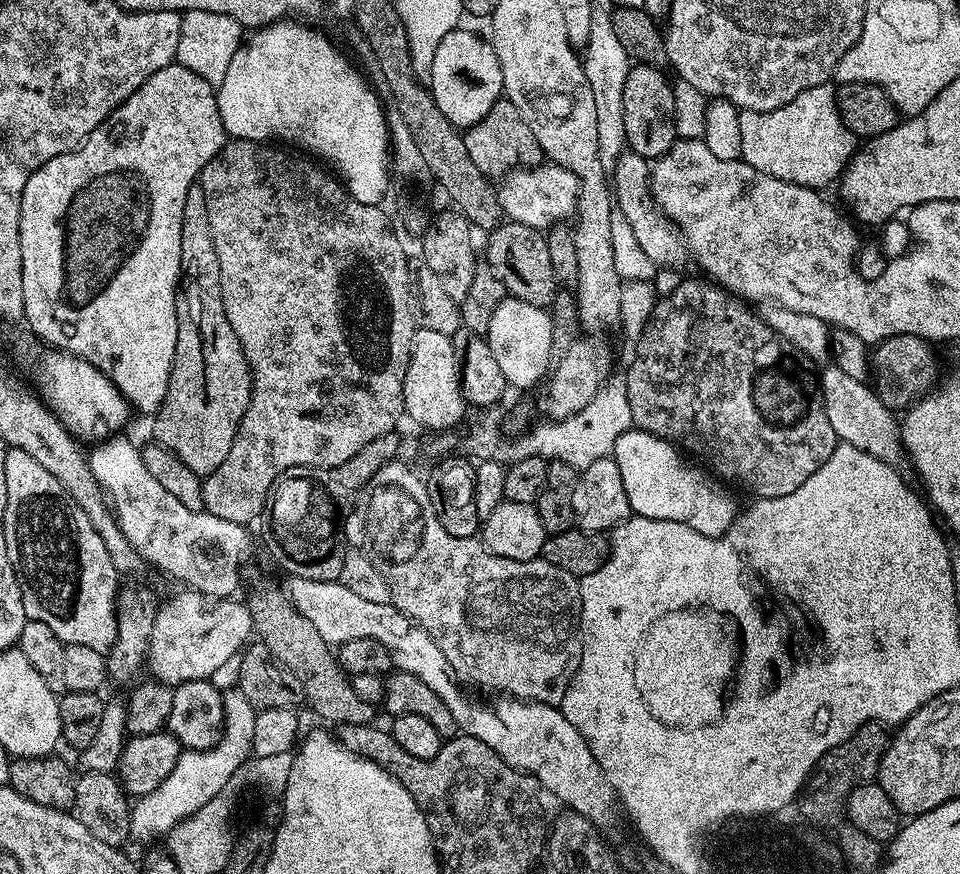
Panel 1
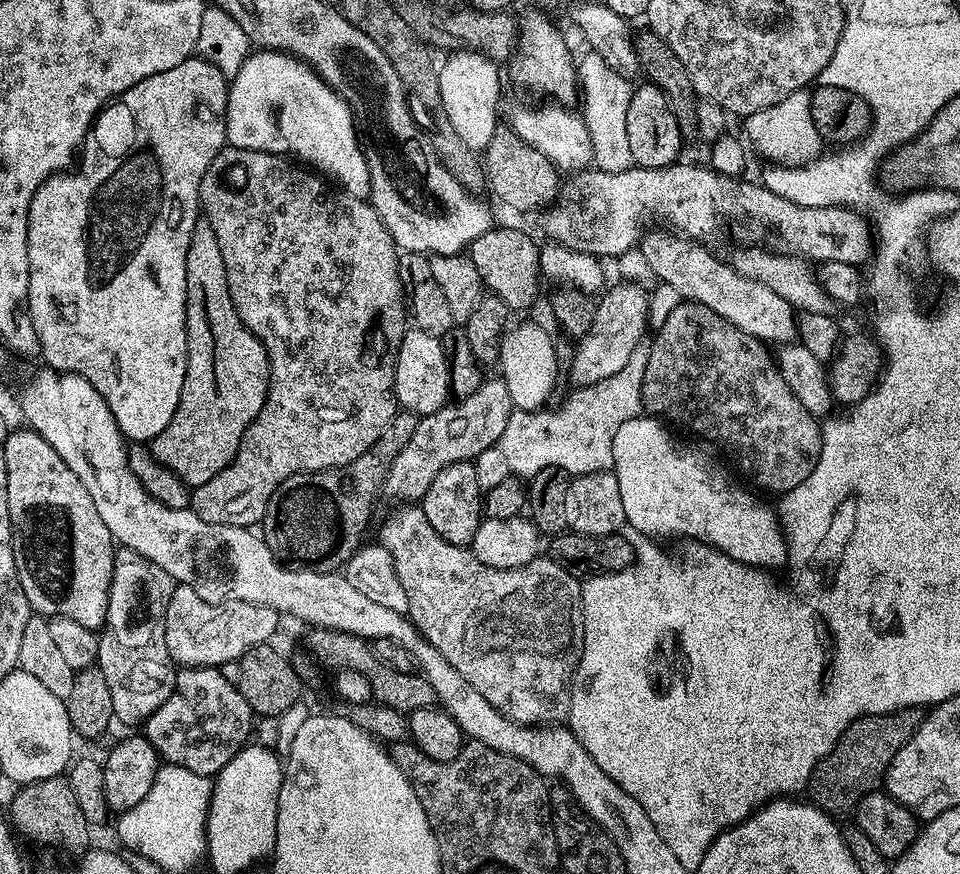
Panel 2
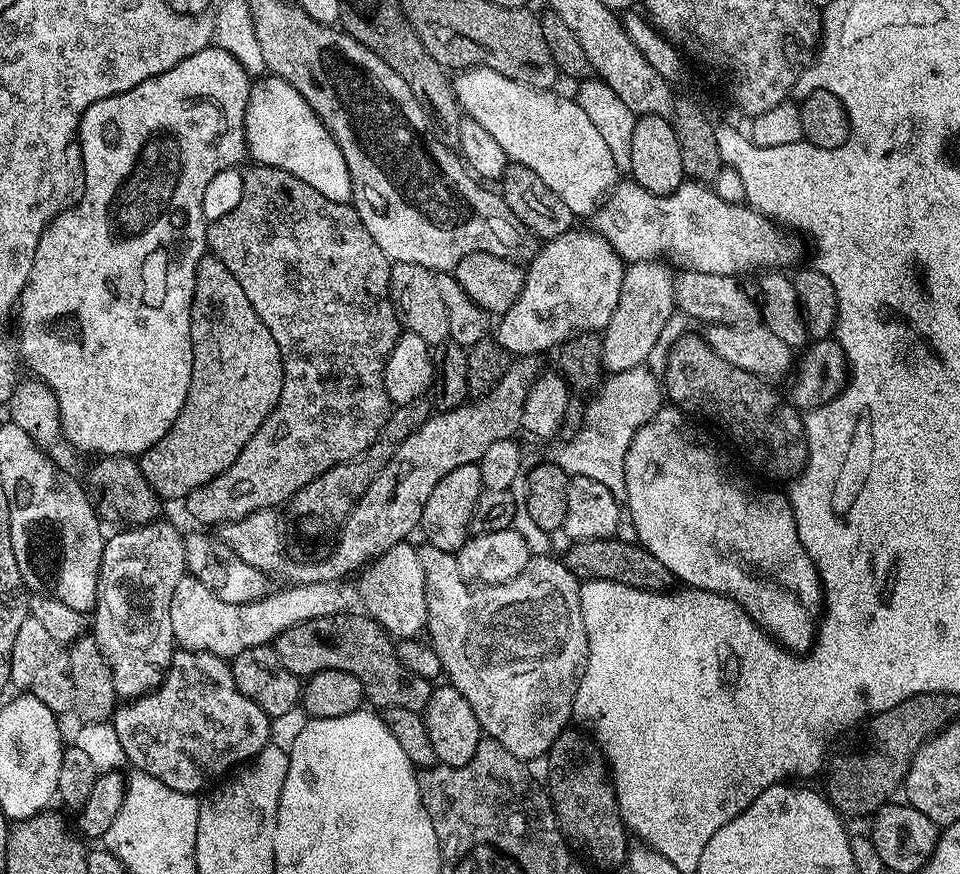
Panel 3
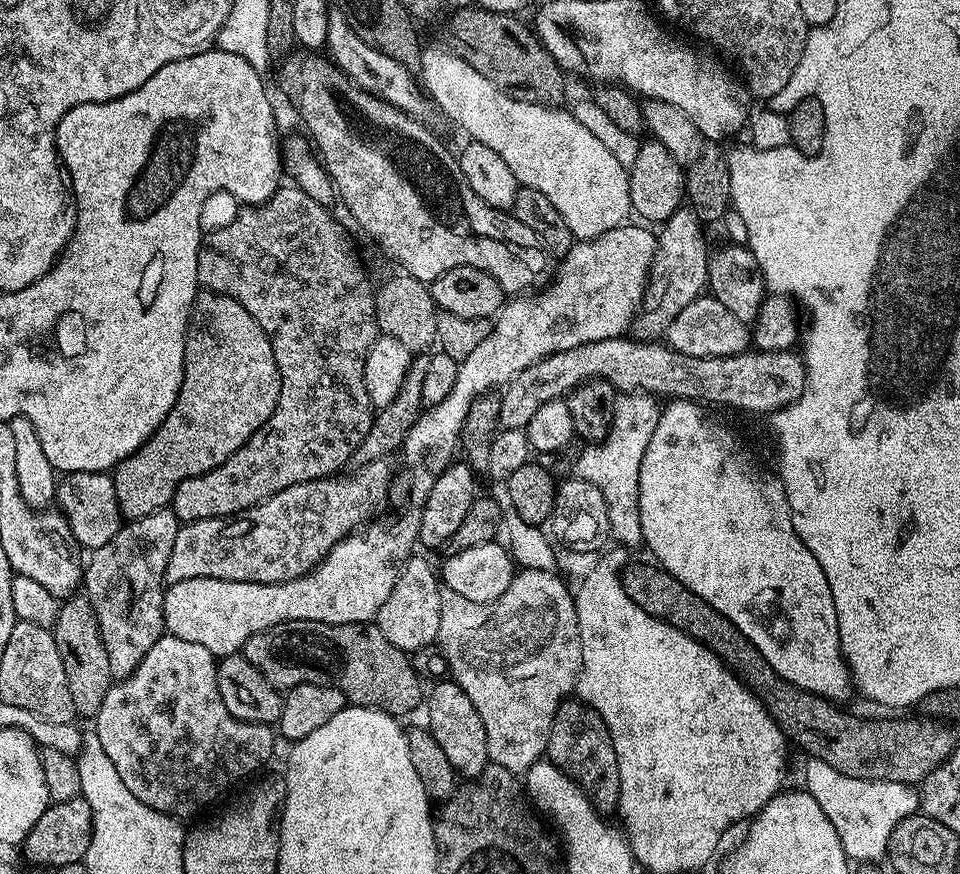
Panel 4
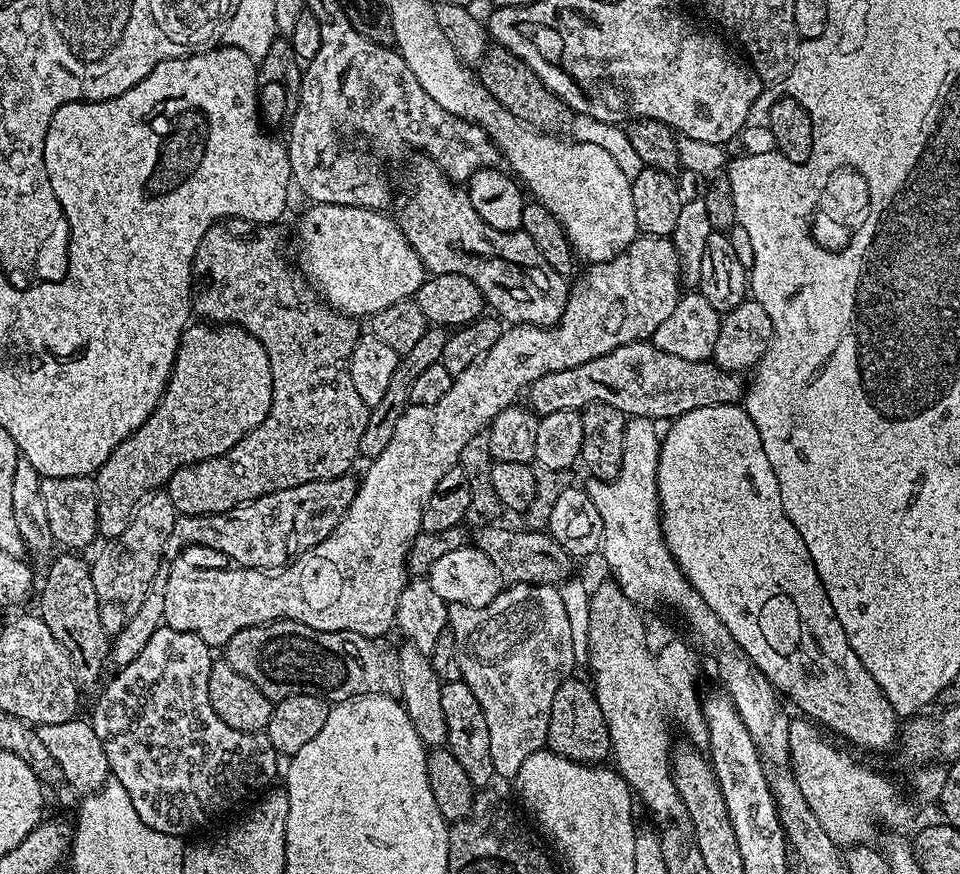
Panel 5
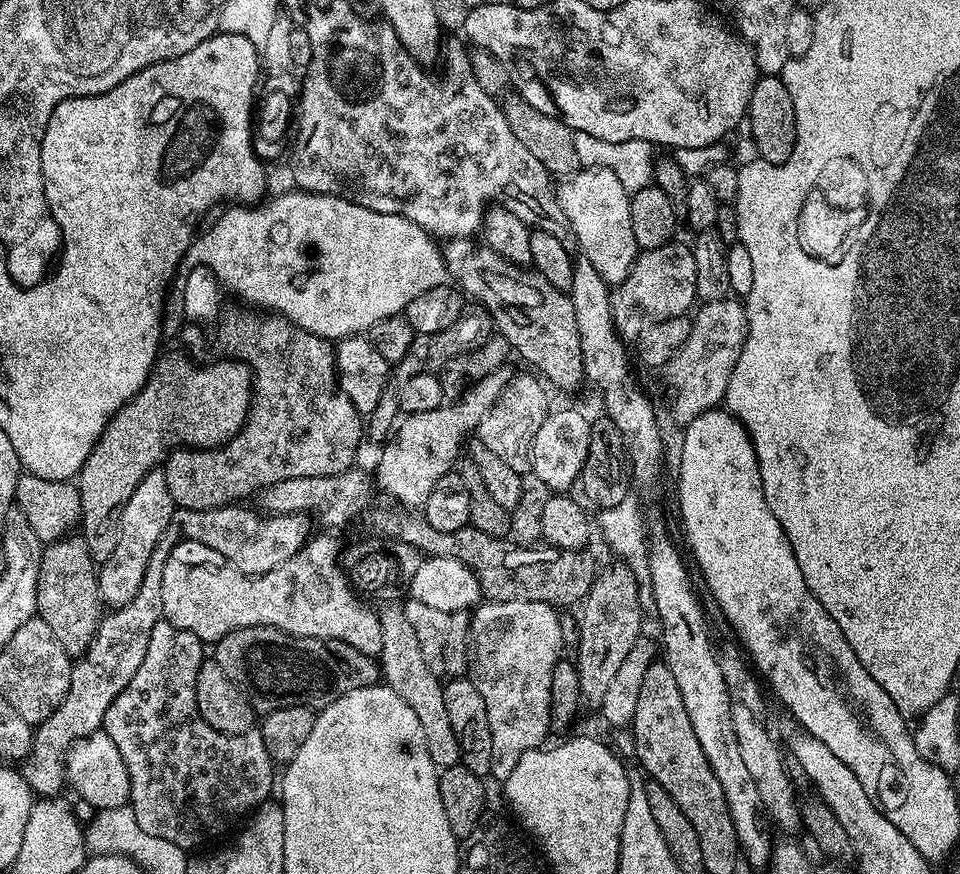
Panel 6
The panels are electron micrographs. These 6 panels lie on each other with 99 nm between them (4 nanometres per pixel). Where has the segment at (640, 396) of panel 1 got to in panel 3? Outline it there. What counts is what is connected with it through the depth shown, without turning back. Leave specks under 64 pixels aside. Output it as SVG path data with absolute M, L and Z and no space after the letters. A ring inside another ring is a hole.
M699 335L680 336L668 352L668 365L662 372L662 388L675 407L685 413L701 412L708 420L713 420L742 451L760 472L765 472L772 480L792 482L799 477L808 464L808 440L804 436L804 422L801 413L787 399L776 392L763 388L763 383L750 372L743 372L730 362L726 362Z

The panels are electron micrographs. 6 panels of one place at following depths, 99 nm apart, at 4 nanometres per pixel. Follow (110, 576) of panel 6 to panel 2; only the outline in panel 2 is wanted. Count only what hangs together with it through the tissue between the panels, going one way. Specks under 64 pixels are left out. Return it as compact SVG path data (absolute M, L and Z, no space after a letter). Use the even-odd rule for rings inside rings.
M129 548L115 549L111 586L108 591L107 618L99 633L96 667L109 687L112 715L118 724L136 727L143 725L150 714L154 714L173 693L178 670L169 653L169 647L166 646L165 614L175 585L166 570L162 570L162 566L154 566L150 558L142 558L142 554Z

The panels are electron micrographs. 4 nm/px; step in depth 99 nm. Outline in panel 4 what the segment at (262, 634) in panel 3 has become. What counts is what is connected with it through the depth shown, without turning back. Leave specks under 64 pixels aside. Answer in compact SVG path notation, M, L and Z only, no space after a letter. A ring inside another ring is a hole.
M414 506L406 509L401 516L392 516L389 520L380 519L373 519L351 532L344 540L339 540L322 563L293 580L259 584L249 580L219 580L213 576L199 576L167 585L164 593L165 629L171 635L186 638L186 642L198 642L198 646L206 646L206 650L210 650L213 656L223 658L237 655L254 634L270 630L270 626L278 626L282 622L309 620L327 624L366 624L375 621L386 598L390 598L404 563L414 555L412 547L417 547L420 539L420 508Z

